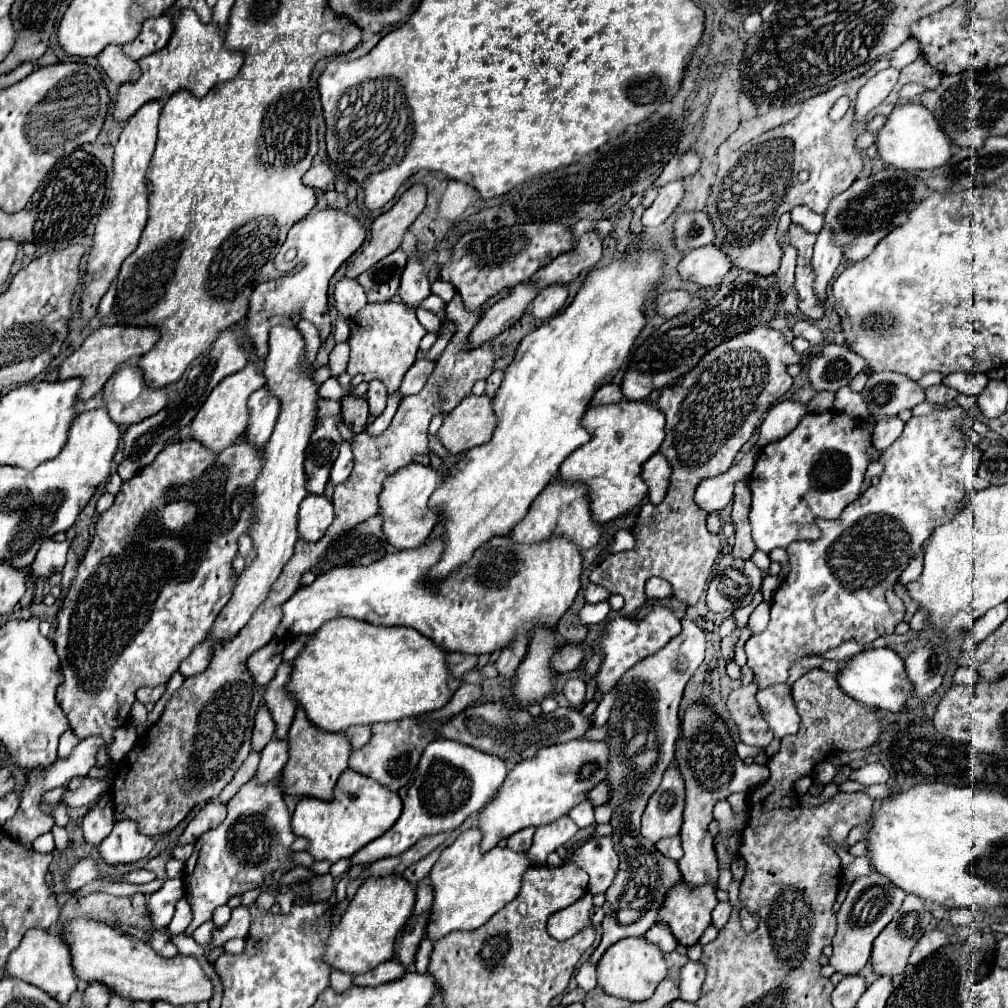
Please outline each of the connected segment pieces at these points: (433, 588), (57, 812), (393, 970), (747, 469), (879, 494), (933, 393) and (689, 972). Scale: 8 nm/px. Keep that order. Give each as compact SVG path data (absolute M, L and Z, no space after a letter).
M493 537L485 547L477 549L473 559L449 575L439 585L423 585L425 573L439 561L443 551L443 541L435 539L431 545L423 545L419 549L397 551L393 555L385 555L377 563L371 565L351 565L351 567L333 567L327 573L319 575L311 585L301 585L289 601L283 605L283 619L275 631L281 639L283 633L293 635L311 635L321 627L321 623L335 617L353 617L363 619L373 625L403 625L413 627L427 639L431 639L437 647L453 653L471 653L471 655L491 655L509 647L517 635L525 635L527 639L539 627L547 627L553 631L565 611L573 605L575 595L579 591L579 575L581 575L581 553L573 543L549 539L549 543L521 545L511 537Z
M61 803L57 809L51 809L51 807L47 807L45 805L45 811L49 813L49 815L53 815L53 819L55 819L55 823L57 825L61 825L61 827L65 827L67 825L67 809L65 809L65 803Z
M391 959L387 963L381 963L379 967L375 967L369 973L355 975L353 977L353 985L375 987L375 985L383 985L383 983L389 983L389 981L397 981L403 975L405 975L405 969L401 967L401 963L395 963L395 959Z
M755 445L737 465L733 465L729 471L725 471L723 475L705 479L699 483L697 491L695 491L695 503L705 509L707 513L717 513L721 509L725 509L733 497L733 485L741 479L747 479L755 467L759 455L759 447Z
M951 407L951 409L937 409L939 413L929 413L929 415L923 415L923 417L913 417L907 425L905 425L905 431L901 433L901 437L891 445L887 447L883 453L881 453L881 463L883 463L883 473L879 477L879 483L877 485L871 485L859 499L855 499L849 507L845 507L845 511L841 513L839 519L831 519L831 521L825 521L821 523L821 531L823 535L815 541L795 541L791 547L787 547L787 553L789 553L789 575L783 579L781 587L777 589L775 593L775 599L773 599L773 605L771 605L771 619L769 619L769 625L765 627L765 631L753 635L747 643L745 643L745 653L747 653L747 665L751 667L759 687L769 687L769 685L775 685L775 683L785 683L787 675L789 675L789 667L791 663L795 663L797 659L801 657L807 657L807 655L819 655L827 649L833 649L849 639L855 639L857 643L861 645L869 645L871 641L875 641L877 637L881 635L893 635L895 633L895 625L899 621L903 621L905 617L905 607L903 607L903 601L899 597L895 597L893 593L893 585L897 583L897 579L901 577L901 573L905 571L909 559L913 555L917 555L921 549L923 549L923 543L929 539L929 535L933 533L933 529L949 519L953 519L953 515L957 513L957 503L963 499L965 495L965 481L963 481L963 473L959 469L959 459L961 455L965 453L965 439L961 439L961 431L957 431L953 425L955 421L961 421L965 417L965 411L961 411L961 407Z
M937 385L937 387L927 387L925 397L933 405L947 405L957 397L957 391L951 387L945 387L945 385Z
M689 961L689 963L681 969L679 999L697 1003L699 993L701 993L701 985L703 985L703 979L705 979L705 969L701 967L701 963Z

